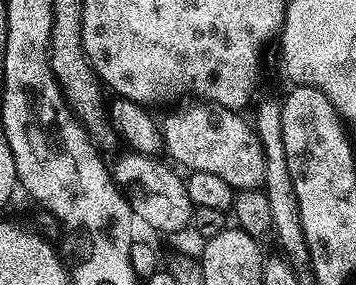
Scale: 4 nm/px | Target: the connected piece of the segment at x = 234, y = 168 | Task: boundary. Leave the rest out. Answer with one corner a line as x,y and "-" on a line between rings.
196,103
200,105
184,105
173,113
168,113
162,119
162,149
173,157
171,160
177,166
185,165
185,170
197,173
210,171
210,175
219,175
232,185
233,190
255,189
264,180
264,156
262,145
256,135
256,130
240,118
241,114
235,109
227,109
211,103

